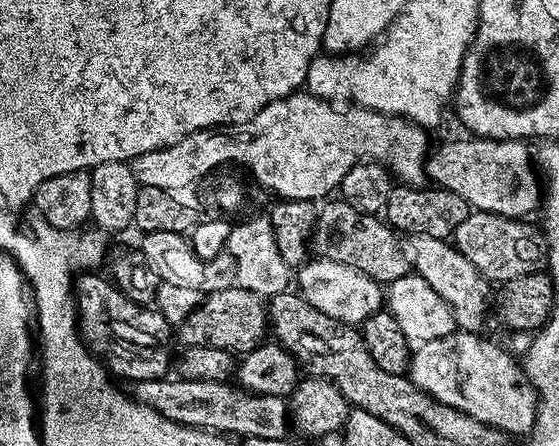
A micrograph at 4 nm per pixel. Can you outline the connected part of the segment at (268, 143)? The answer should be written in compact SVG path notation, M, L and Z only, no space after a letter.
M309 92L288 94L260 108L252 120L192 132L168 148L144 152L130 159L128 165L139 187L152 185L180 192L178 190L212 173L217 166L235 162L271 195L305 202L333 195L357 162L379 162L399 183L407 186L422 186L427 181L427 131L423 127L396 114L382 114L364 106L346 104L341 110L334 105L338 104Z

